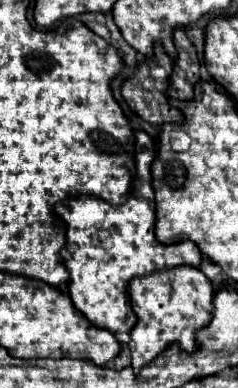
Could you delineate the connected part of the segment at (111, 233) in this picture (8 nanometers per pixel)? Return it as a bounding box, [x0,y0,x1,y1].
[54,130,200,332]

